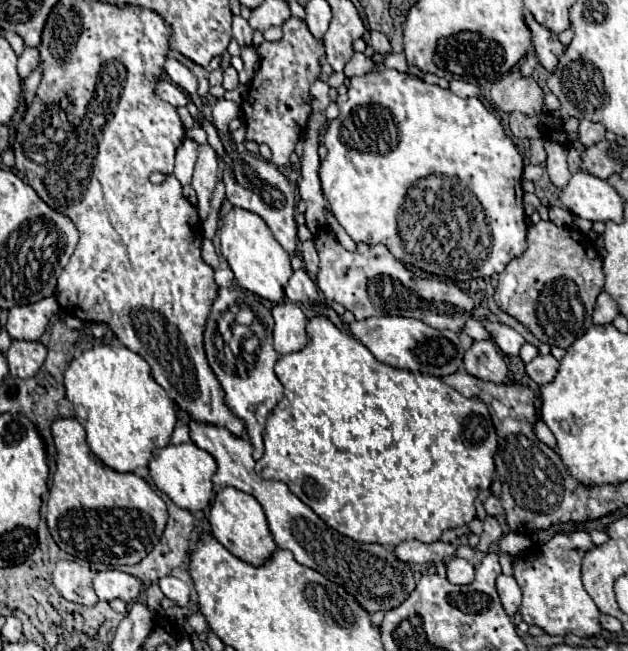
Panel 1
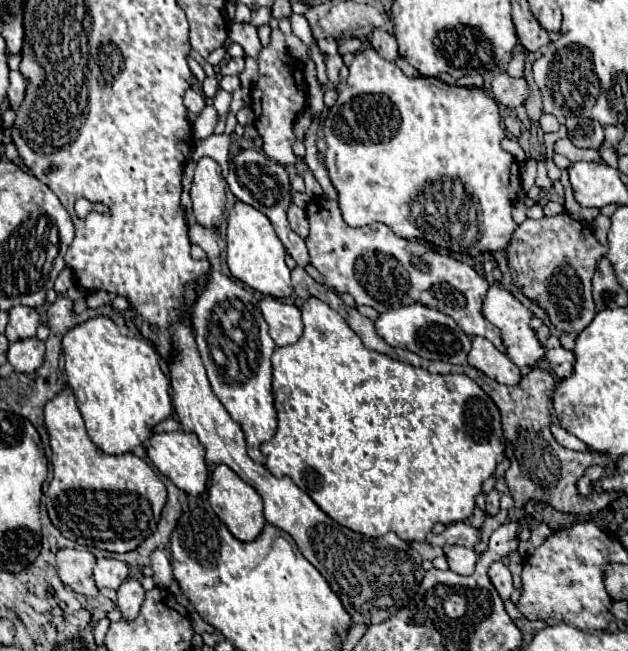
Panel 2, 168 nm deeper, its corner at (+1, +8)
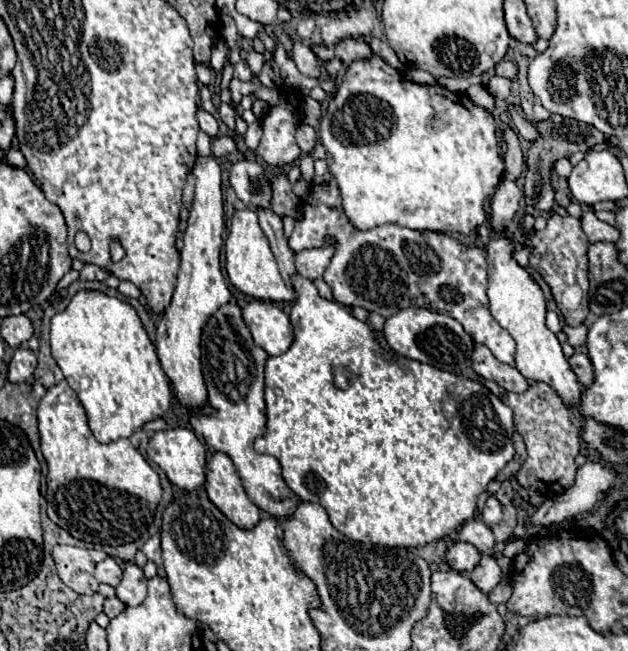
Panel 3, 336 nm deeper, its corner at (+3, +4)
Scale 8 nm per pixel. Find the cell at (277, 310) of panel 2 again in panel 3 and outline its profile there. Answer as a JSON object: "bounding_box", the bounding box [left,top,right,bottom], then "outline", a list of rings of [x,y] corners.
{"bounding_box":[241,300,293,356],"outline":[[[251,300],[241,308],[241,312],[259,348],[263,348],[269,356],[287,352],[293,342],[293,326],[289,322],[289,316],[281,308],[277,308],[273,302]]]}

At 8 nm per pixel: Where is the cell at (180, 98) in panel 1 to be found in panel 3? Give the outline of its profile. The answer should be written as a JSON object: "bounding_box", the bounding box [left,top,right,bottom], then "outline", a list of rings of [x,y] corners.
{"bounding_box":[197,110,219,140],"outline":[[[199,110],[199,112],[197,112],[197,120],[199,120],[201,130],[203,130],[205,134],[209,134],[209,136],[211,136],[211,140],[215,140],[215,138],[217,138],[217,134],[219,134],[219,124],[217,124],[215,116],[211,116],[211,114],[207,114],[207,112]]]}

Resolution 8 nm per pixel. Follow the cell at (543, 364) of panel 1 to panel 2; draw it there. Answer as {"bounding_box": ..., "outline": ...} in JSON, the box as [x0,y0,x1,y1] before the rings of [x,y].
{"bounding_box":[545,346,573,378],"outline":[[[561,346],[553,348],[553,350],[547,350],[545,360],[547,360],[551,372],[557,378],[567,378],[571,374],[571,370],[573,370],[573,352],[565,350]]]}

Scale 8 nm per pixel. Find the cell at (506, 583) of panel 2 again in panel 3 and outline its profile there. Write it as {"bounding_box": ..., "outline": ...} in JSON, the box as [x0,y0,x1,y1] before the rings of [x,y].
{"bounding_box":[469,556,501,592],"outline":[[[481,556],[481,562],[479,562],[479,566],[469,574],[469,578],[471,578],[471,582],[481,590],[481,592],[491,592],[497,584],[499,584],[499,580],[501,580],[501,570],[499,570],[499,566],[497,566],[497,560],[495,558],[491,558],[491,556]]]}

